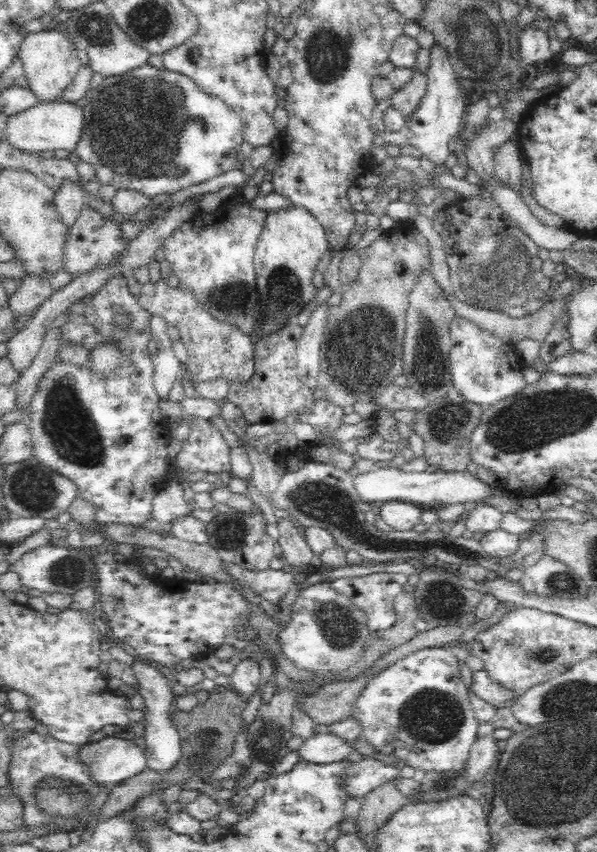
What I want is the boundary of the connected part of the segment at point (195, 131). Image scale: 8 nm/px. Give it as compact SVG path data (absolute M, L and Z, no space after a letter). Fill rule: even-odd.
M146 63L131 72L108 76L87 98L83 113L85 126L74 152L81 162L92 164L100 184L110 184L117 190L135 190L146 198L158 198L158 194L176 193L228 170L236 170L242 164L237 156L245 140L238 114L222 99L200 90L190 78L178 72Z

